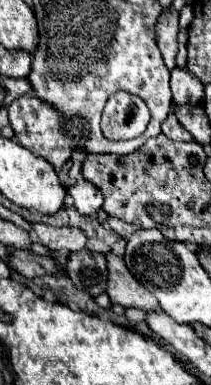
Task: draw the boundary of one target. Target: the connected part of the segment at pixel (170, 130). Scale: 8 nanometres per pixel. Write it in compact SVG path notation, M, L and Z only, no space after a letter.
M171 111L171 113L167 115L167 119L163 121L161 131L163 131L169 139L177 139L177 141L193 141L193 135L187 133L187 131L179 125L179 121L177 121L177 117L175 117L173 111Z

